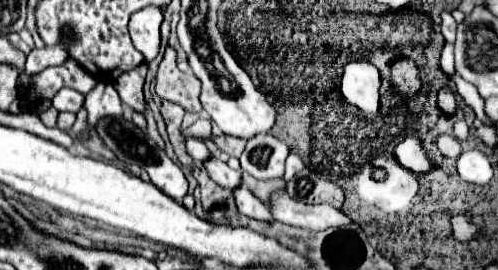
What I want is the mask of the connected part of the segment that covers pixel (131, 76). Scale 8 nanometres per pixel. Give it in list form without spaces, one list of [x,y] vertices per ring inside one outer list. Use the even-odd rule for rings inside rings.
[[[139,65],[137,69],[121,73],[114,84],[121,101],[139,113],[145,113],[147,109],[147,103],[143,97],[145,73],[147,73],[147,65]]]

